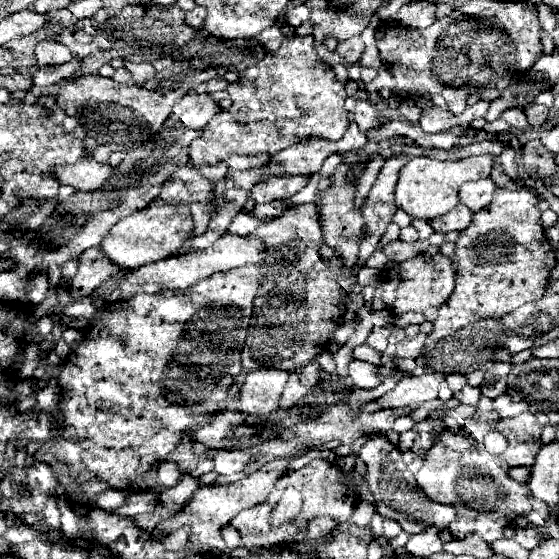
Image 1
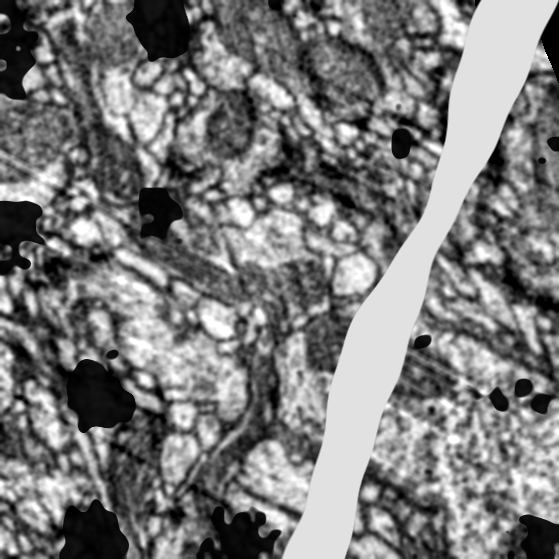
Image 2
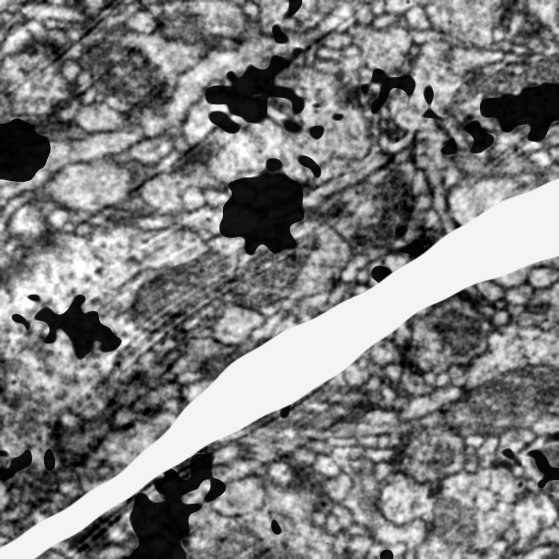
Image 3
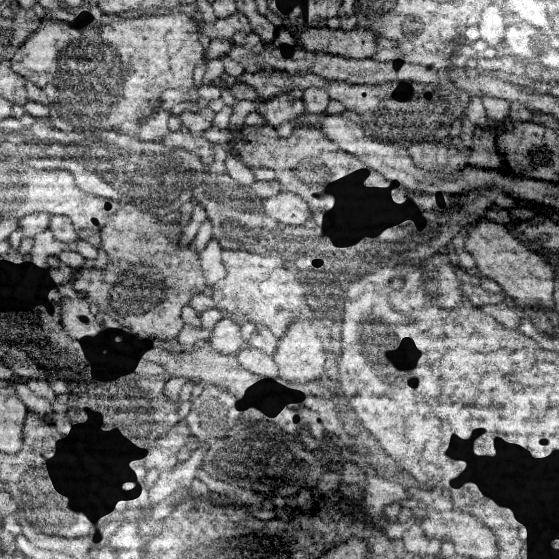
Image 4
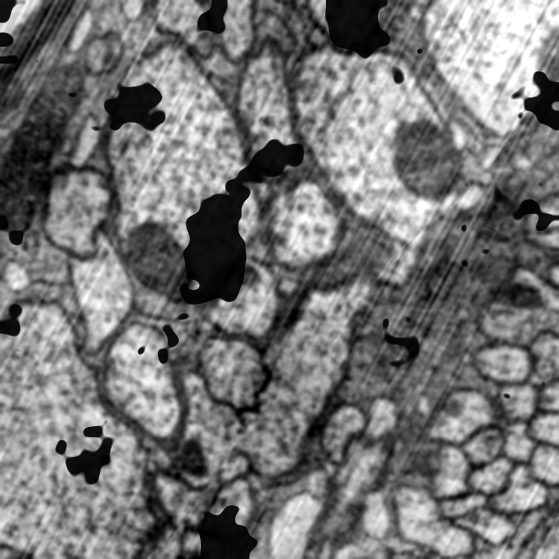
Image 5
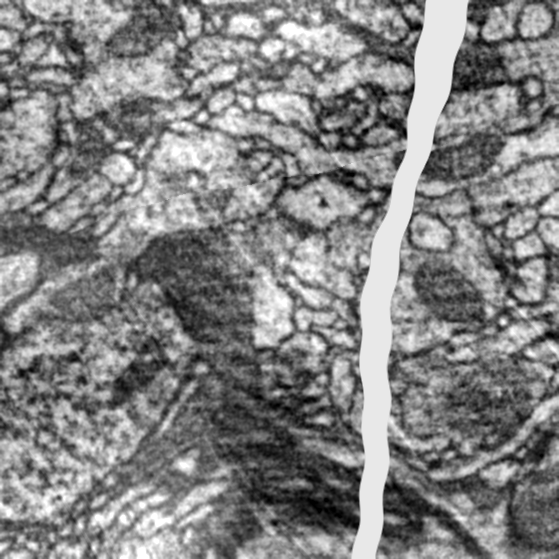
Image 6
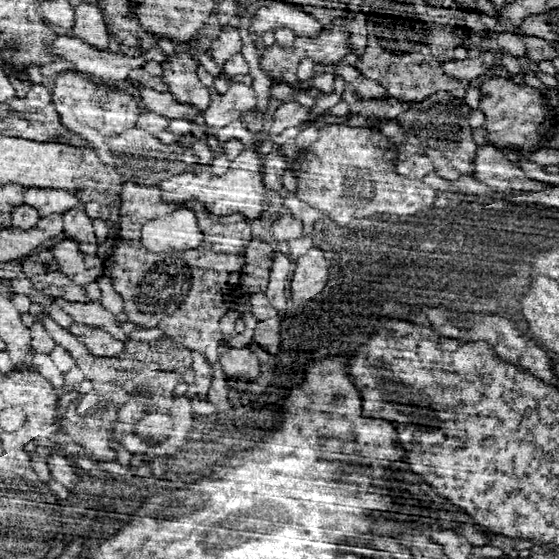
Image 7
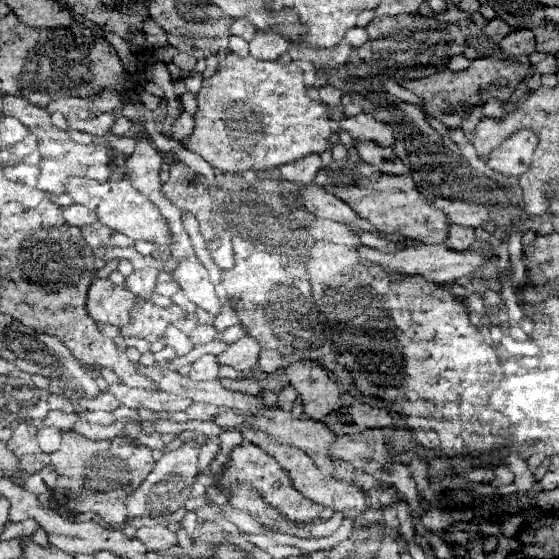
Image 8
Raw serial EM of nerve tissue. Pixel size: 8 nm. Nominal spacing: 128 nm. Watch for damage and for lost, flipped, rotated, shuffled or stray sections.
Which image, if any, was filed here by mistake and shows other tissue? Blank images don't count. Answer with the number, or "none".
5

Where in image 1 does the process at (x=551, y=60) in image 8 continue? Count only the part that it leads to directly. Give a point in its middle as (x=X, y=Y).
(x=48, y=76)

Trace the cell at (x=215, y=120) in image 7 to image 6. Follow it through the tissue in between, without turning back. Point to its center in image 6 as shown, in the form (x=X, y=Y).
(x=291, y=108)

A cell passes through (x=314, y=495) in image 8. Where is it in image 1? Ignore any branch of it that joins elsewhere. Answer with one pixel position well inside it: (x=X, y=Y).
(x=212, y=507)

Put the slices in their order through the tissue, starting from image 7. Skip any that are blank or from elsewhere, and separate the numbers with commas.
7, 6, 4, 2, 3, 1, 8

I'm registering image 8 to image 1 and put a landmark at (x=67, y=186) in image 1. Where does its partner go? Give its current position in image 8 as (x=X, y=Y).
(x=505, y=171)

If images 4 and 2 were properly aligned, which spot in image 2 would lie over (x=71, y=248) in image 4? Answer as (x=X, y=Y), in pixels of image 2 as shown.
(x=183, y=84)

